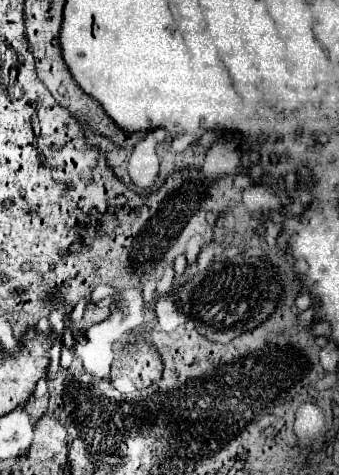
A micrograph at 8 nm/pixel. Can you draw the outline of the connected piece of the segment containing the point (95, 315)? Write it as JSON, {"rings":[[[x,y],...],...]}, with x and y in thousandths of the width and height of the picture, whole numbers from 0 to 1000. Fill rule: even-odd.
{"rings":[[[260,638],[260,642],[254,642],[254,651],[248,651],[248,667],[242,667],[242,676],[236,676],[230,684],[201,680],[195,688],[212,697],[212,709],[224,714],[224,705],[230,705],[230,701],[236,701],[236,705],[248,705],[248,701],[254,701],[254,693],[260,693],[265,684],[277,684],[277,680],[289,680],[289,676],[307,676],[319,663],[324,663],[324,651],[319,651],[319,646],[283,651],[271,638]]]}

